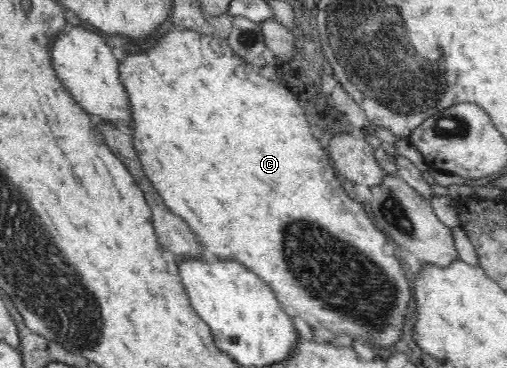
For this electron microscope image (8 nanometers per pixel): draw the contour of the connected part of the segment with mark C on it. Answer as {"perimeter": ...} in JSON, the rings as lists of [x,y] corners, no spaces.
{"perimeter":[[[174,29],[163,34],[153,48],[141,52],[129,52],[118,64],[120,79],[128,92],[128,99],[132,113],[133,134],[131,142],[140,159],[143,174],[149,178],[157,192],[163,197],[165,204],[179,215],[188,225],[194,238],[199,238],[207,251],[212,252],[220,262],[237,262],[245,266],[267,283],[280,302],[282,309],[292,318],[299,318],[309,324],[311,328],[325,328],[333,334],[347,334],[351,338],[361,338],[371,346],[393,346],[403,334],[407,306],[411,302],[411,288],[407,278],[403,276],[401,264],[395,256],[385,254],[387,246],[386,234],[383,234],[377,225],[371,224],[367,218],[369,214],[366,204],[355,201],[348,195],[339,177],[337,170],[331,168],[330,155],[323,150],[311,130],[307,120],[306,110],[300,100],[280,82],[269,80],[260,74],[256,65],[244,61],[230,47],[227,40],[216,35],[204,36],[193,30]]]}

